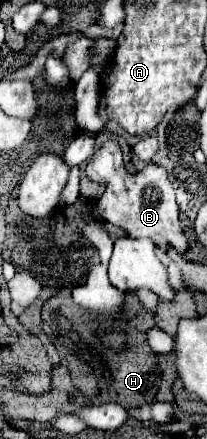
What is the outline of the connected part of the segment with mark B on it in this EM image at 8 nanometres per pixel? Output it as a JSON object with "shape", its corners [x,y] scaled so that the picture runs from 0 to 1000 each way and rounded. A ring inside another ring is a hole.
{"shape":[[[531,317],[493,326],[464,358],[425,367],[415,399],[464,417],[512,421],[502,444],[464,453],[464,490],[483,499],[609,522],[647,544],[734,544],[773,567],[841,563],[870,576],[908,567],[908,544],[889,540],[889,526],[860,503],[850,444],[792,380],[754,371],[715,371],[686,390],[628,399],[599,385],[580,330]]]}

